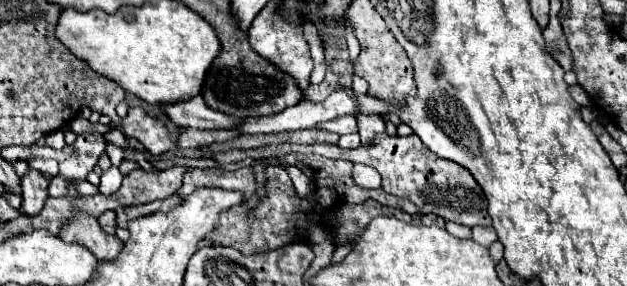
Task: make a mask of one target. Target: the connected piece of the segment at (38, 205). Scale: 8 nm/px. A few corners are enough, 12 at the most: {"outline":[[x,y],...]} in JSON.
{"outline":[[38,170],[22,178],[20,214],[40,214],[48,180]]}

